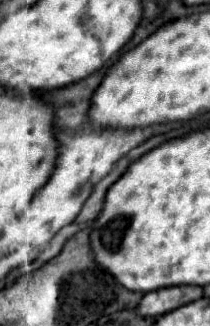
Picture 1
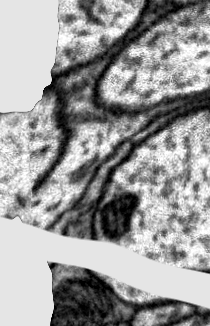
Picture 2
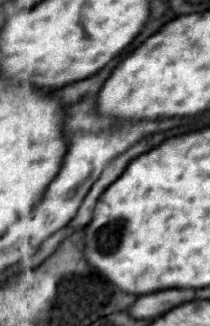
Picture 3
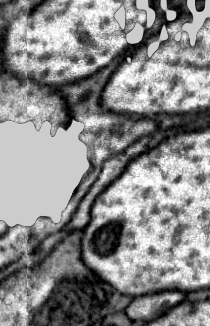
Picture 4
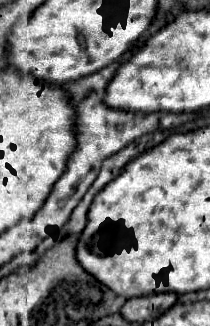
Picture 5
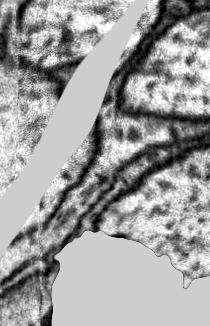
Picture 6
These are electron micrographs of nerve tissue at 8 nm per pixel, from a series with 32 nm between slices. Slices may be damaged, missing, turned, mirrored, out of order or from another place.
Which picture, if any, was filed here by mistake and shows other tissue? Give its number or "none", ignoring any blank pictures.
none

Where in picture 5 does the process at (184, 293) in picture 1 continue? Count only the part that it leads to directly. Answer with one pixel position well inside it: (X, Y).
(144, 309)

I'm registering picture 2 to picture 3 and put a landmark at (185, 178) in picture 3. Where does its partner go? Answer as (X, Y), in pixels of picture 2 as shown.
(190, 161)

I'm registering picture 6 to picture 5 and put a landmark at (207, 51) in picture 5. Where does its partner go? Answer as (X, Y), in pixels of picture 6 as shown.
(209, 53)

